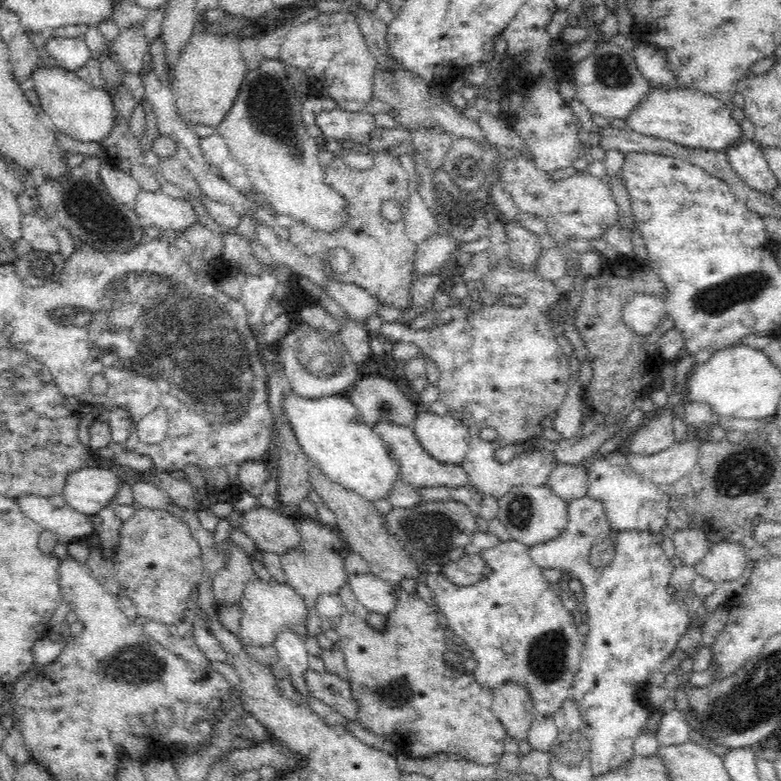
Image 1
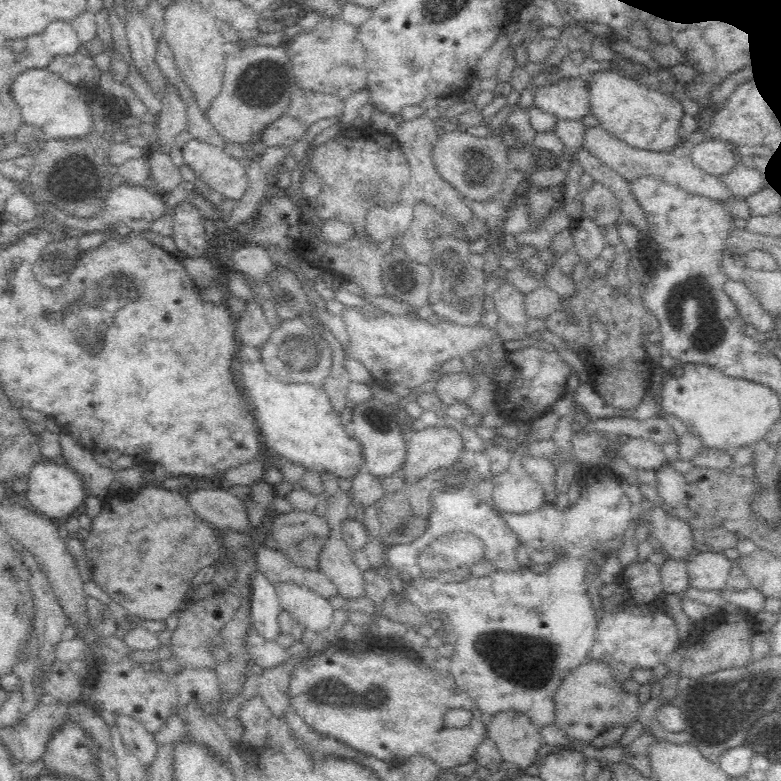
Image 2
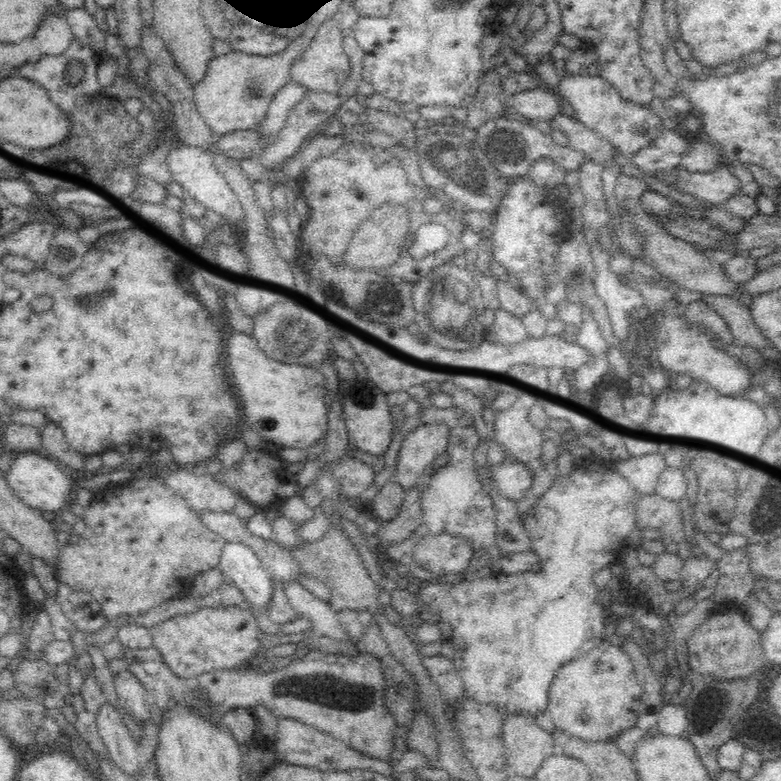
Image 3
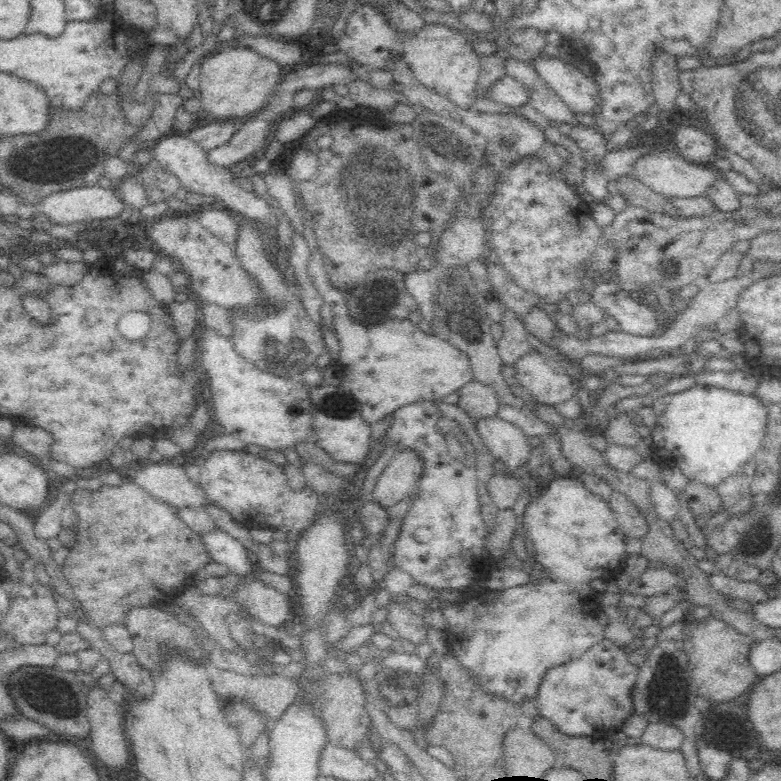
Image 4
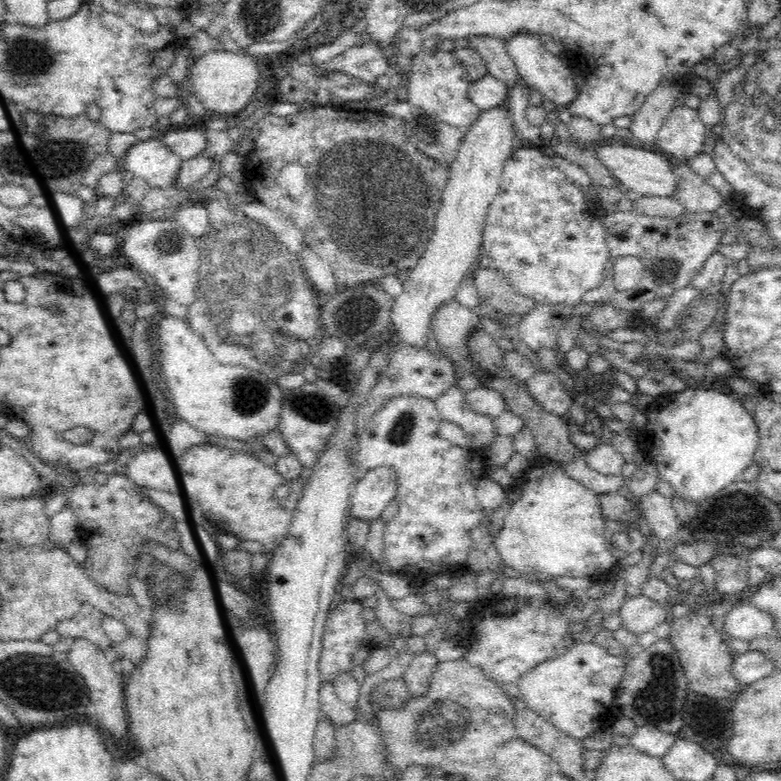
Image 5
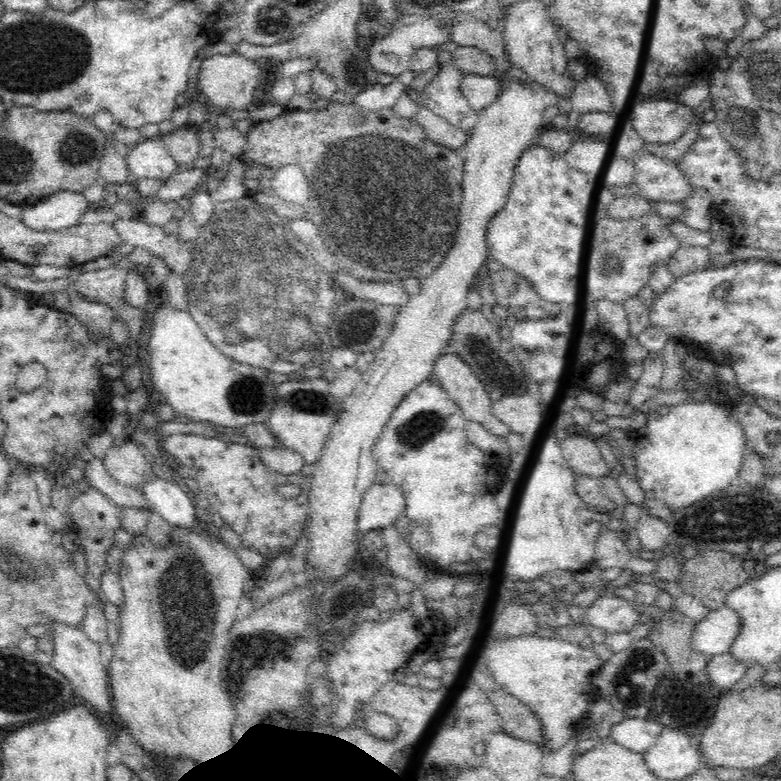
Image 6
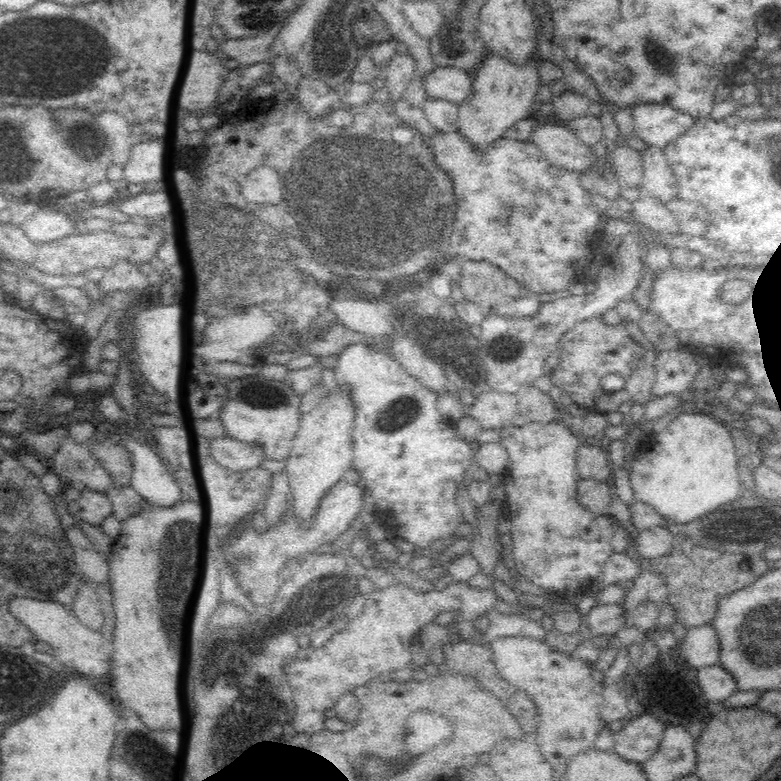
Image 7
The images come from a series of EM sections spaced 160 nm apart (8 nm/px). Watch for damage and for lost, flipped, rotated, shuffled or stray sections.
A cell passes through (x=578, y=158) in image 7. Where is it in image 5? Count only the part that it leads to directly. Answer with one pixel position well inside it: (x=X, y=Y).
(x=646, y=173)

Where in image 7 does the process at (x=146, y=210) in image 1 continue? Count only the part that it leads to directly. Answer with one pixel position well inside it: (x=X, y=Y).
(x=49, y=225)

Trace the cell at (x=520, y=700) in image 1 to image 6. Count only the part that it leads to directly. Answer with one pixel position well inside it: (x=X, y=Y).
(x=516, y=762)

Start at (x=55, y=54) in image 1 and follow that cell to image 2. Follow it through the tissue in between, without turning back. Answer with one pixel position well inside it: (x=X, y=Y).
(x=60, y=37)

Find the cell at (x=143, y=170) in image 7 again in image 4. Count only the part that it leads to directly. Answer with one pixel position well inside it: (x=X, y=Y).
(x=179, y=155)

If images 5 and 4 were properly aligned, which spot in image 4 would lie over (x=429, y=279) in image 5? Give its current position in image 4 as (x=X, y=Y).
(x=433, y=277)

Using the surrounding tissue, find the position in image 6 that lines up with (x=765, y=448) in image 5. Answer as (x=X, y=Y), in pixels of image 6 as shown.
(x=759, y=444)

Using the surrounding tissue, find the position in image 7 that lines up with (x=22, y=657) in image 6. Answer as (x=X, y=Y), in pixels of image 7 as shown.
(x=29, y=657)

